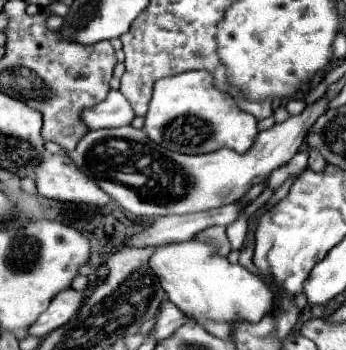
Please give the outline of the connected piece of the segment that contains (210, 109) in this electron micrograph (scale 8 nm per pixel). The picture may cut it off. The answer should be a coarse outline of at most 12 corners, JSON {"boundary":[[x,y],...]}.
{"boundary":[[208,71],[154,83],[144,131],[186,155],[244,153],[258,121]]}

